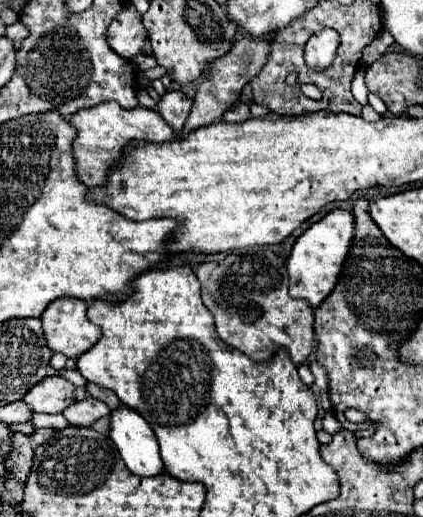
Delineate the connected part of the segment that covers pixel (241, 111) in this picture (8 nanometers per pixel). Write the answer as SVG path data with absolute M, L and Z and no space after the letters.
M238 102L234 108L230 108L226 114L224 114L224 122L246 122L250 118L250 110L248 110L248 104L244 102Z

